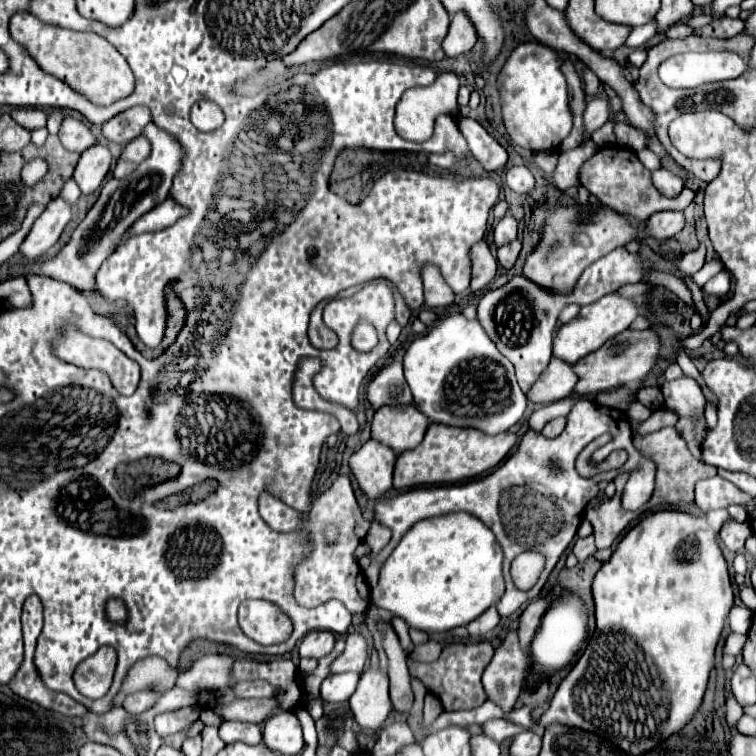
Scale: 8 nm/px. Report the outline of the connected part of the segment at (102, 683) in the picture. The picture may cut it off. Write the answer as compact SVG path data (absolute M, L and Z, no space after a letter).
M100 647L92 657L78 665L78 691L84 697L100 699L108 693L110 677L114 675L116 667L116 649L114 647Z

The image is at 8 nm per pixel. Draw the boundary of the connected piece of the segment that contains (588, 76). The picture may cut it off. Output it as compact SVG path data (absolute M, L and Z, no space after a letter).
M584 67L584 77L582 77L582 79L584 79L584 85L586 85L586 87L584 87L584 89L586 89L586 95L588 95L588 97L596 95L598 85L600 85L600 79L598 79L590 69L586 69L586 67Z

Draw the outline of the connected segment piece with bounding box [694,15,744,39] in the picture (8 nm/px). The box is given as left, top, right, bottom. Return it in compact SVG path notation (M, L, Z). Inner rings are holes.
M722 17L722 19L714 19L710 25L706 25L704 29L696 29L696 35L704 35L706 37L718 37L718 39L730 39L734 35L738 35L744 29L744 21L742 19L730 19L730 17Z

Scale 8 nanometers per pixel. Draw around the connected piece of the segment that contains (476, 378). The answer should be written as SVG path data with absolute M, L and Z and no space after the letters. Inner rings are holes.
M462 313L448 315L438 321L424 337L412 341L404 355L404 375L414 395L414 405L432 421L446 423L454 427L474 427L486 431L488 435L496 435L512 429L526 411L526 395L516 383L512 363L500 355L496 345L488 339L484 327L478 319L466 319Z

